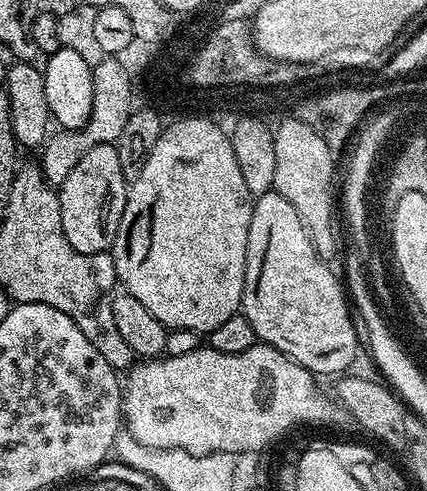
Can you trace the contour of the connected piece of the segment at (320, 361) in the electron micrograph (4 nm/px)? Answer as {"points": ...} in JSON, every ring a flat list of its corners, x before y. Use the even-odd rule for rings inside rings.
{"points":[[271,190,254,200,249,221,241,313,247,318,249,325,253,325,258,342,267,343,273,349,285,353,316,377,335,377,346,372,350,368,347,366,354,361,355,354,361,347,361,340,357,337,351,320,353,311,349,306,348,293,340,276,335,276,331,270,332,264,321,261,317,249,313,249,313,241,301,217,297,217,297,209,293,209,293,205,285,201,285,197]]}

